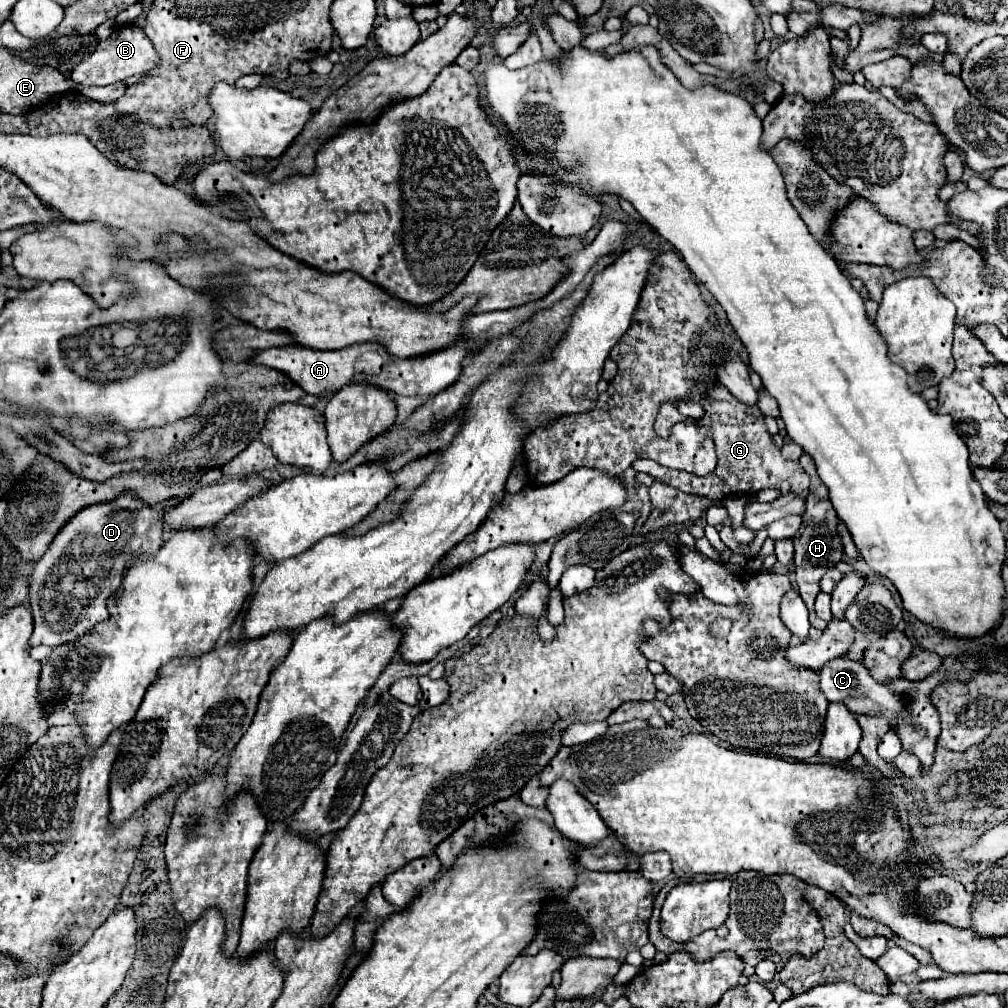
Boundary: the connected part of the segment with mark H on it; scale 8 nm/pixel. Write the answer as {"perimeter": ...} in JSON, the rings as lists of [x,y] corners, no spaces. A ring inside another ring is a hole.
{"perimeter":[[[804,452],[799,461],[810,477],[810,487],[808,498],[806,498],[806,512],[802,514],[802,528],[794,536],[794,548],[796,548],[796,552],[794,552],[796,584],[798,584],[798,592],[800,592],[802,600],[806,602],[806,606],[810,610],[810,624],[814,628],[818,628],[818,630],[824,630],[828,624],[816,616],[816,612],[814,612],[814,598],[820,592],[820,584],[818,584],[820,578],[826,574],[826,570],[836,568],[836,564],[842,558],[842,542],[840,542],[842,538],[838,536],[838,530],[836,530],[836,524],[838,524],[836,510],[832,508],[828,490],[820,480],[812,458]]]}

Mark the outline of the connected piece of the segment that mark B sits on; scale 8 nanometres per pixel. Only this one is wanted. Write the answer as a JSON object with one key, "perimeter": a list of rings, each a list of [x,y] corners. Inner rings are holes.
{"perimeter":[[[124,24],[122,28],[116,28],[106,40],[98,42],[94,56],[86,58],[76,70],[72,72],[72,80],[76,84],[86,84],[86,86],[108,86],[118,80],[126,80],[130,76],[142,76],[156,68],[160,62],[158,52],[154,50],[150,38],[144,34],[140,26],[134,24]]]}

